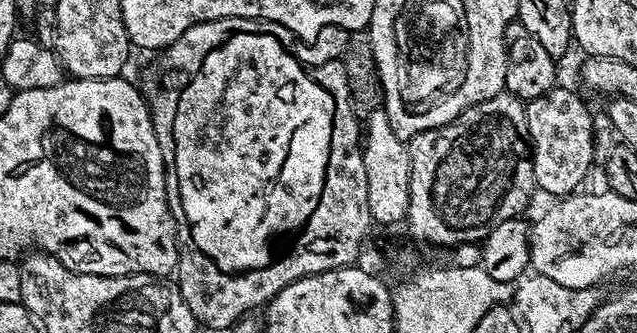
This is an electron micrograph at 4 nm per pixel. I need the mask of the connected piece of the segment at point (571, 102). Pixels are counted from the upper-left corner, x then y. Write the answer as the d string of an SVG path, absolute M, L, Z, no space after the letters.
M556 86L541 94L541 98L526 101L526 106L536 189L548 192L551 198L572 195L586 178L595 156L595 124L586 102L577 93Z

